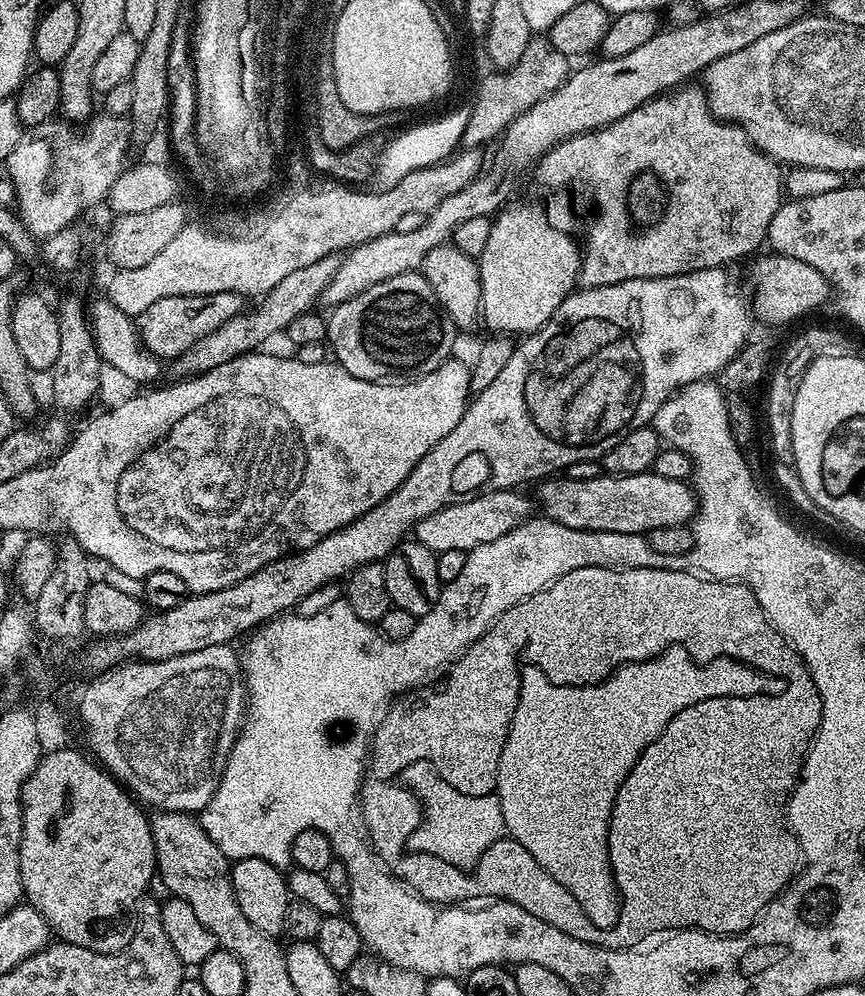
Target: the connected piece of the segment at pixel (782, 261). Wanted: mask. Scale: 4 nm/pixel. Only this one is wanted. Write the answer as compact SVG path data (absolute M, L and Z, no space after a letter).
M779 254L767 255L757 255L751 261L753 264L750 308L755 319L757 316L764 324L788 324L791 320L822 307L830 300L828 280L822 274L818 274L814 266L806 266L806 262L798 262L798 258Z

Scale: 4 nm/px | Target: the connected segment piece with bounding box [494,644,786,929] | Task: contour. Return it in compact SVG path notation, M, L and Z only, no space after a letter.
M672 644L649 660L624 664L599 684L581 688L550 682L540 667L530 663L519 669L519 677L518 706L498 762L494 791L502 806L507 835L525 847L554 882L562 882L562 886L578 898L578 906L586 910L586 918L590 918L594 926L615 929L620 921L622 901L616 891L616 879L612 877L612 861L608 858L608 823L614 798L642 750L646 750L646 746L666 730L670 718L686 710L686 706L703 704L715 696L776 696L786 682L781 676L768 676L749 664L725 656L697 662L683 644Z

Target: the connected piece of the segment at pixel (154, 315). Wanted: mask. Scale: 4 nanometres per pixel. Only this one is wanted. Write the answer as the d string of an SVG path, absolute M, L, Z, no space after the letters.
M219 292L205 296L171 296L158 298L154 306L146 306L146 310L138 318L138 333L140 343L147 352L161 361L175 361L184 355L206 336L218 330L222 322L230 322L239 312L245 311L245 297L237 292Z

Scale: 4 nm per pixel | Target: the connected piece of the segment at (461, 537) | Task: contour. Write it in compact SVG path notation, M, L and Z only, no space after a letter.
M516 490L487 492L478 498L458 502L422 518L414 529L414 538L431 552L462 550L465 554L502 534L510 534L531 515L529 502Z

